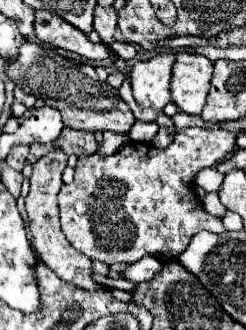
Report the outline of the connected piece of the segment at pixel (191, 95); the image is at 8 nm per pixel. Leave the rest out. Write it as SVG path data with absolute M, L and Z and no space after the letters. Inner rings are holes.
M177 51L171 79L171 101L189 115L201 115L213 77L213 61L205 55Z

